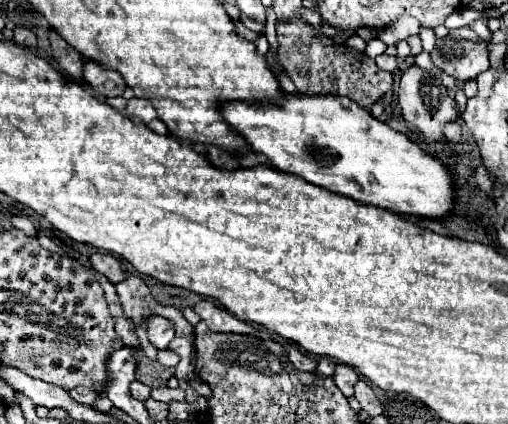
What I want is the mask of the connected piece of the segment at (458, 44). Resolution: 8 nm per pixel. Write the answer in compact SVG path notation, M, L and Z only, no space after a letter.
M438 37L430 57L440 71L460 83L476 79L478 73L490 67L486 43L472 43L458 37Z

